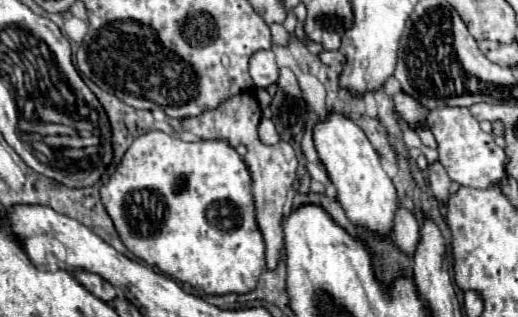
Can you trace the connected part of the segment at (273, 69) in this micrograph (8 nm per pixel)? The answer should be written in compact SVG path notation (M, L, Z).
M259 50L249 60L249 72L255 88L269 88L279 78L279 66L275 62L273 50Z

